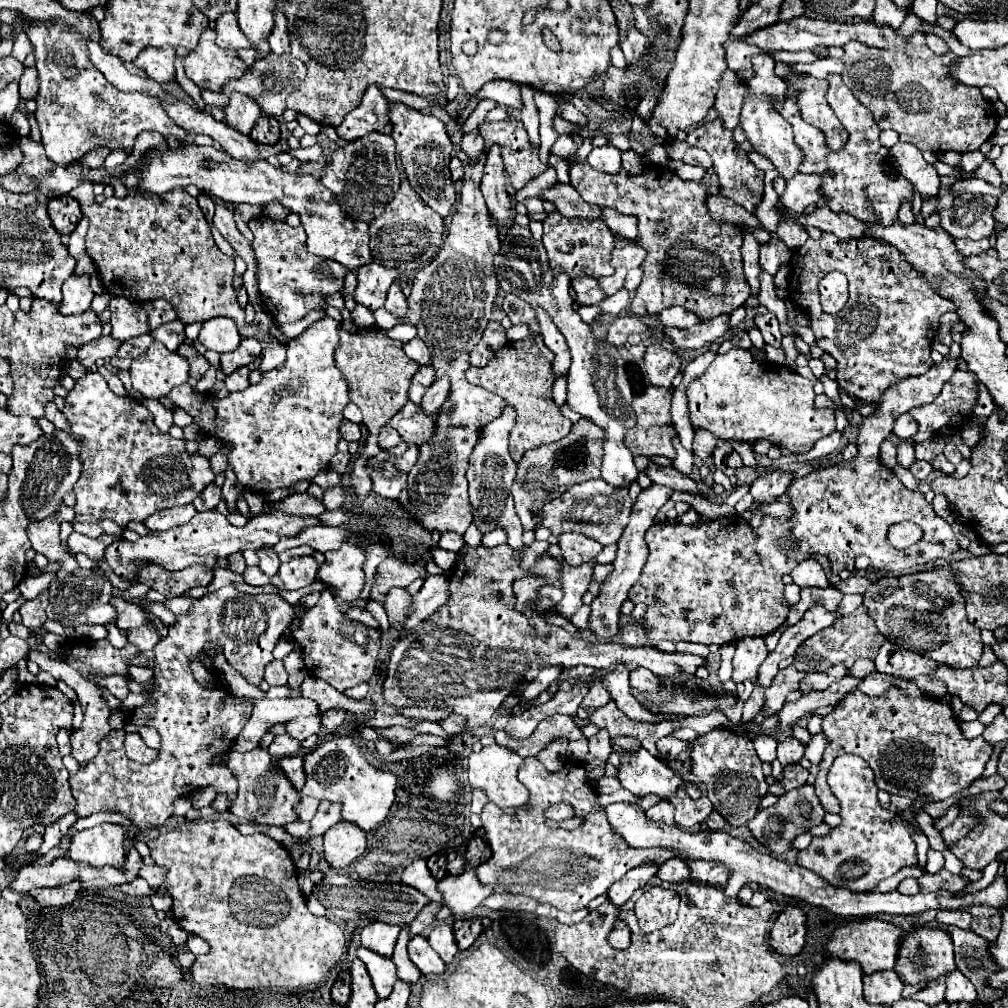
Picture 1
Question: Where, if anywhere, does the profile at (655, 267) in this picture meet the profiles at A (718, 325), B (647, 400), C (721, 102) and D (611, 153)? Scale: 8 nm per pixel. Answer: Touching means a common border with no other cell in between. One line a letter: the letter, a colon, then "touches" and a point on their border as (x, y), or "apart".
A: touches (715, 317)
B: apart
C: apart
D: touches (602, 171)

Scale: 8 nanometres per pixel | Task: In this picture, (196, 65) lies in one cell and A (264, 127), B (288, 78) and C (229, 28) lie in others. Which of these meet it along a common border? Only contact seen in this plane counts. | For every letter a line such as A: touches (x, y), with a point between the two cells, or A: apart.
A: apart
B: touches (234, 79)
C: touches (219, 45)

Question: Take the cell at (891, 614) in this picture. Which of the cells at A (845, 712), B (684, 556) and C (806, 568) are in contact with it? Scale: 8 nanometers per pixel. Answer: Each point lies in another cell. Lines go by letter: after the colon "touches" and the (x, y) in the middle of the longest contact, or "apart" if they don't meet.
A: apart
B: touches (927, 569)
C: apart

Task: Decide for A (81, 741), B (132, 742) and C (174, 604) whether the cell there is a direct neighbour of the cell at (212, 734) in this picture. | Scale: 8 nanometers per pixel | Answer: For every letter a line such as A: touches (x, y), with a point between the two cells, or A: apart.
A: touches (98, 748)
B: touches (133, 759)
C: touches (186, 610)

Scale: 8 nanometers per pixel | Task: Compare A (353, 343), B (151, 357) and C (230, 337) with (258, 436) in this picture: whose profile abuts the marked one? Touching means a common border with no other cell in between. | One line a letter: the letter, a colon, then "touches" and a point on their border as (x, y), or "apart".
A: touches (338, 366)
B: touches (177, 385)
C: apart

